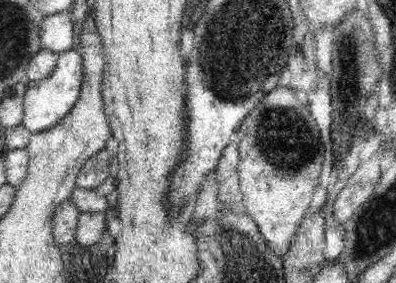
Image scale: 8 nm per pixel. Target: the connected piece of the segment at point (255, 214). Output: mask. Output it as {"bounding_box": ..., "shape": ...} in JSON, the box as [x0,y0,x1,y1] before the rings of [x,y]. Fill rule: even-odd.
{"bounding_box":[235,86,324,256],"shape":[[[283,86],[277,87],[275,93],[269,93],[259,101],[235,134],[239,146],[238,189],[243,197],[242,209],[258,225],[263,239],[272,247],[272,252],[279,256],[287,253],[293,235],[306,217],[313,193],[319,190],[319,175],[324,161],[319,136],[310,109],[297,97],[294,88]]]}

